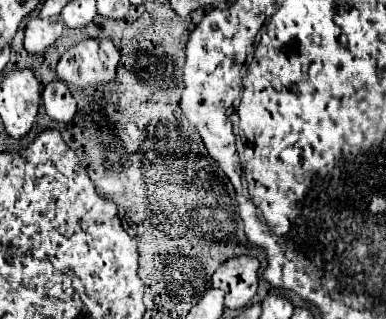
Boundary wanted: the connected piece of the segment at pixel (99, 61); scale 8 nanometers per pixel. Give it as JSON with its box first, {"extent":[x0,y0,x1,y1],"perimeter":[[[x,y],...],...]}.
{"extent":[58,40,120,88],"perimeter":[[[82,40],[68,48],[58,66],[58,80],[68,86],[88,88],[114,82],[120,52],[110,40]]]}

